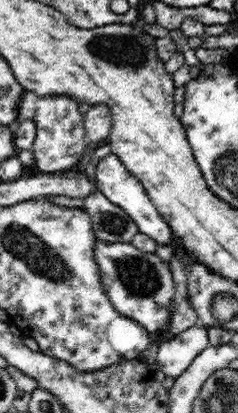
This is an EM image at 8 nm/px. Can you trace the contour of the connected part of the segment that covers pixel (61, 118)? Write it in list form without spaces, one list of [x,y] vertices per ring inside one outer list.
[[[26,91],[24,104],[20,108],[19,120],[31,118],[36,121],[36,139],[31,148],[35,160],[35,168],[40,173],[53,174],[73,170],[83,156],[87,147],[84,115],[79,110],[79,103],[67,97],[37,97]]]

